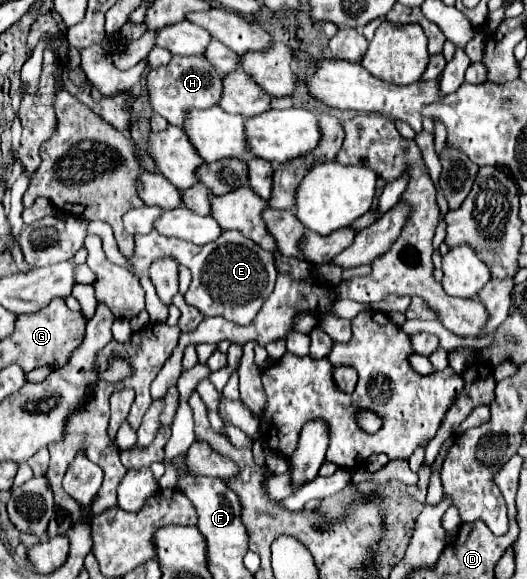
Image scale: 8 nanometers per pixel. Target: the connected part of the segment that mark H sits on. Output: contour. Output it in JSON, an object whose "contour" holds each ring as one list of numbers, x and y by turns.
{"contour":[[173,56,167,66,149,72,147,88,153,110,167,118,169,124,183,126,187,112,219,104,219,96,223,94,223,74,219,74,217,68,211,68,211,62,207,62,205,56]]}

